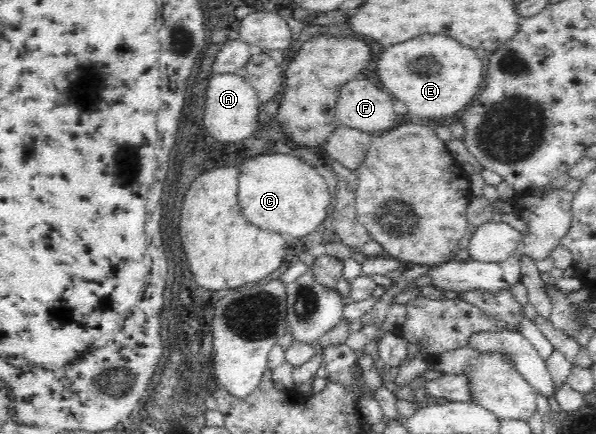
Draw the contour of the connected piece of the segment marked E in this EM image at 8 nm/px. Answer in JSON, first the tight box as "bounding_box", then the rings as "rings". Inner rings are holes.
{"bounding_box":[377,34,486,119],"rings":[[[424,34],[391,45],[377,61],[377,75],[383,89],[409,107],[411,115],[427,119],[454,119],[455,113],[466,109],[485,84],[486,66],[468,46],[445,34]],[[427,69],[427,71],[425,71]],[[449,117],[449,119],[447,119]]]}

